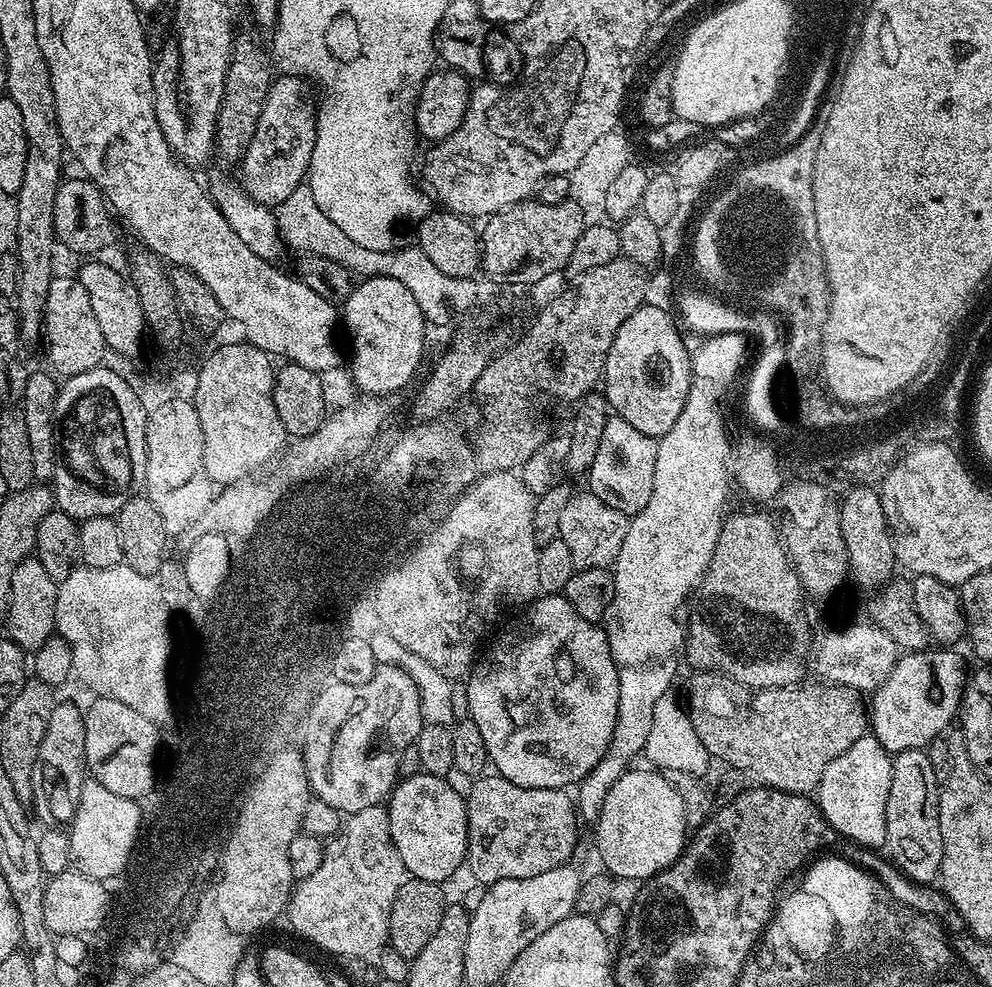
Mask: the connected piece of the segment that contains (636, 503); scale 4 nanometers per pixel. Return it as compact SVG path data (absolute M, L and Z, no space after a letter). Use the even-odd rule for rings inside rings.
M609 415L601 441L598 442L597 454L586 473L587 491L624 516L635 516L644 509L646 502L650 502L658 448L657 437L642 434L642 430L634 430L630 422L618 415Z

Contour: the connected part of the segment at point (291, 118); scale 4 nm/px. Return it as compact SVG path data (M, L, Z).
M300 74L277 75L268 87L254 138L238 164L244 192L259 204L280 205L307 177L316 141L316 117L313 105L308 105L308 87L309 81Z

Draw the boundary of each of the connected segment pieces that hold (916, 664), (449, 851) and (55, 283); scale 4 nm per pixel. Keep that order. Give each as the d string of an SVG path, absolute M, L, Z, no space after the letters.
M936 650L940 652L908 652L888 672L884 684L876 688L870 704L870 732L877 742L890 754L905 752L908 748L924 748L947 726L957 719L960 711L960 697L966 683L964 660L956 650Z
M417 771L416 776L408 776L393 787L386 800L390 834L405 869L415 879L443 885L465 863L468 855L468 807L462 792L451 788L443 776L429 776L426 772Z
M53 275L44 302L42 344L48 347L50 368L57 377L77 376L90 368L101 367L103 360L100 359L106 353L102 326L98 326L98 318L94 318L88 295L79 279Z

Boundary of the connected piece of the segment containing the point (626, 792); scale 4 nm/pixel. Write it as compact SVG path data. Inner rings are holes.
M629 770L622 773L604 793L604 798L600 801L600 817L594 822L596 852L600 855L601 862L609 868L605 869L613 877L621 876L624 880L636 880L635 882L646 882L651 876L658 875L663 868L669 868L683 852L686 843L684 811L678 792L670 786L670 782L666 782L664 775L654 770L648 771L652 772Z

